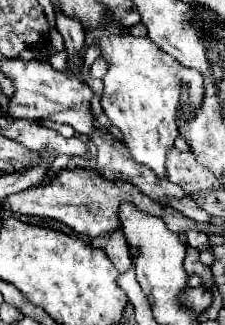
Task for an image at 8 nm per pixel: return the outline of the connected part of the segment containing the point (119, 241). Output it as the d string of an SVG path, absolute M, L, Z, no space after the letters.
M115 233L111 237L96 237L90 241L90 245L94 248L101 248L107 253L107 257L115 263L115 267L119 271L125 271L127 265L131 265L131 257L127 255L127 241L121 233Z

